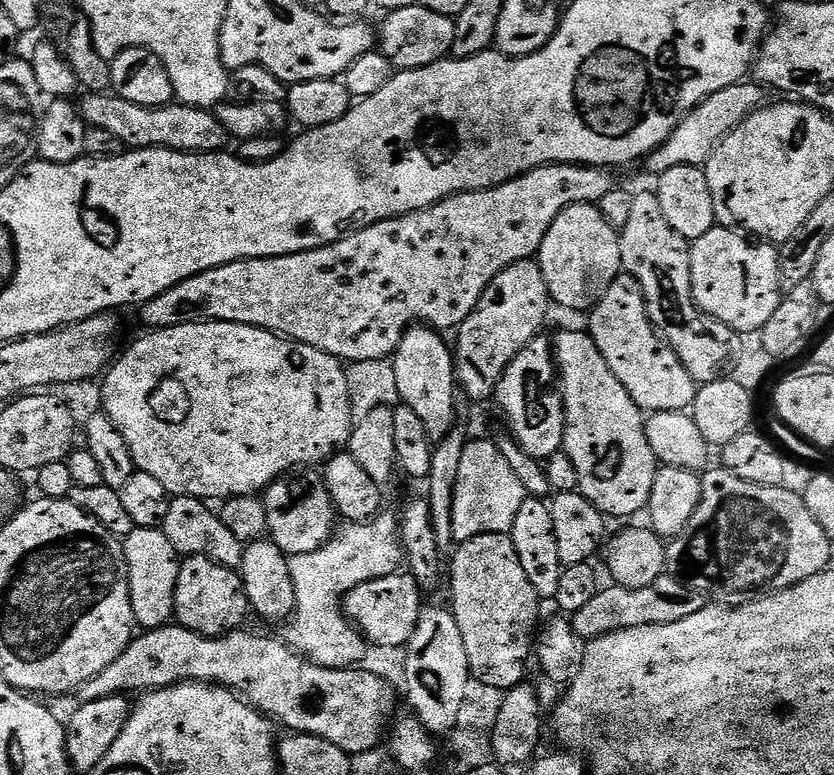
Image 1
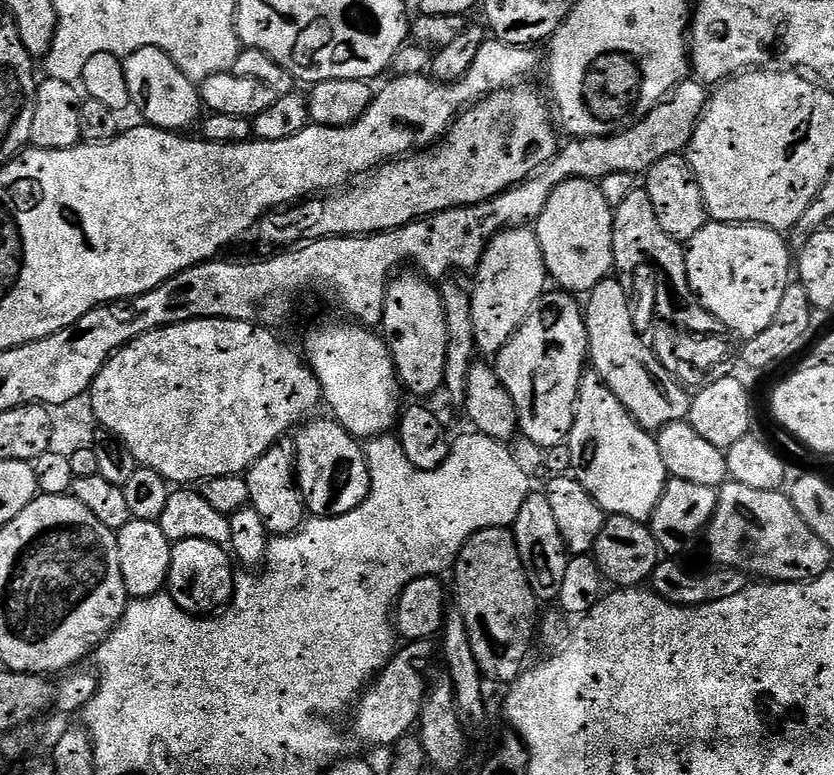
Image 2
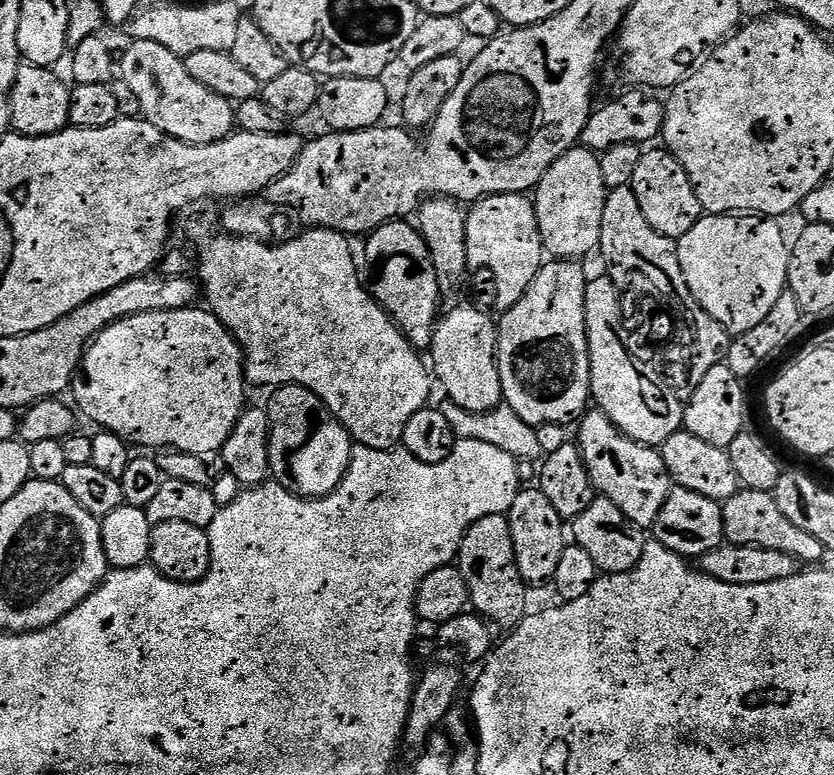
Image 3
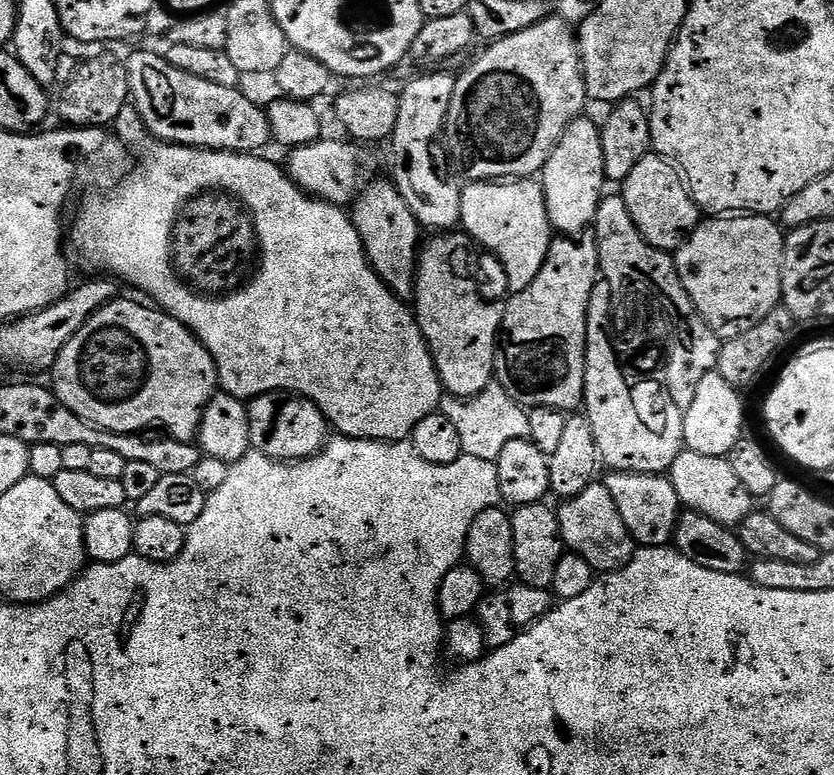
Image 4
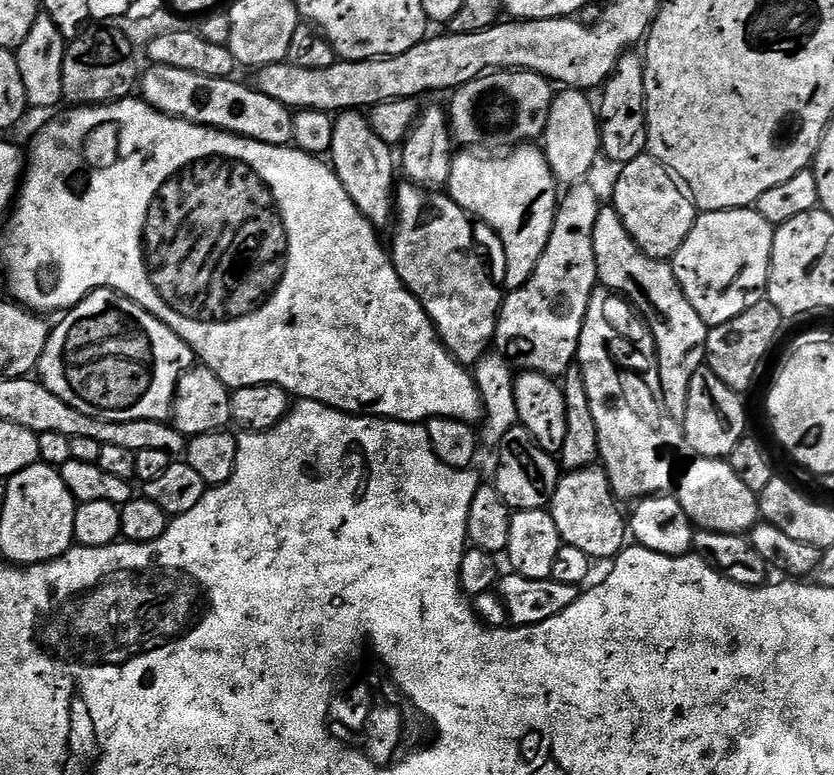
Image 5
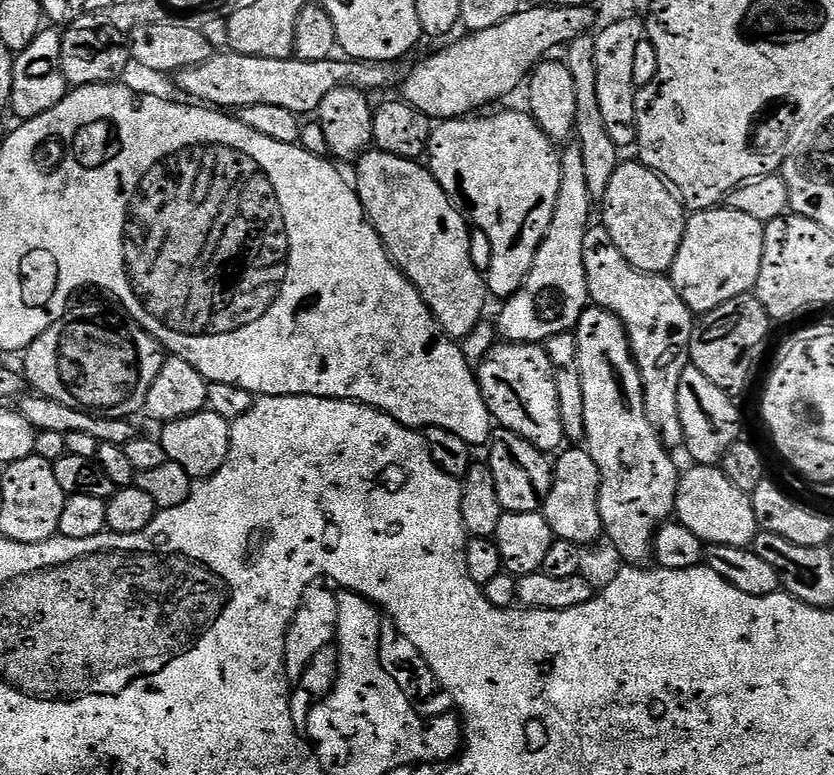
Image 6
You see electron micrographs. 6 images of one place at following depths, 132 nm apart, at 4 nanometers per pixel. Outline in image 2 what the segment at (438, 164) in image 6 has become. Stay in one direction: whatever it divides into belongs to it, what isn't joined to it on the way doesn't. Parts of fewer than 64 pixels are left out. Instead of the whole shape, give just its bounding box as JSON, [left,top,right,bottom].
[471,226,550,353]

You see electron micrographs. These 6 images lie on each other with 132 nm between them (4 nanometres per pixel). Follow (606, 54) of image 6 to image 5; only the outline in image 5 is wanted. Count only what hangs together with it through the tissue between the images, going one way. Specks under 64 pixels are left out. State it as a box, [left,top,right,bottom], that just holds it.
[598,50,648,166]

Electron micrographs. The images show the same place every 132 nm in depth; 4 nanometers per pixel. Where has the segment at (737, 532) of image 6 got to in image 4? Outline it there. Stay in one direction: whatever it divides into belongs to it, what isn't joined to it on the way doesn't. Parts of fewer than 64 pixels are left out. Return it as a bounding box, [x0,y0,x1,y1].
[670,451,754,526]

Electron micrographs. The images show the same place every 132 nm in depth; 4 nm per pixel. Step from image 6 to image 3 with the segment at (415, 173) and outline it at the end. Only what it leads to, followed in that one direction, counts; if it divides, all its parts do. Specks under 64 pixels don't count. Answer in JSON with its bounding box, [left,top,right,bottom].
[430,304,503,413]

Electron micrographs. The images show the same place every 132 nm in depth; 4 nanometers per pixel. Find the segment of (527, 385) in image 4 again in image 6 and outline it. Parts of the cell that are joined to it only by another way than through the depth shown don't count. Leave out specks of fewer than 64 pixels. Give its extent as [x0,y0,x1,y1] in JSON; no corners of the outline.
[498,142,594,345]

